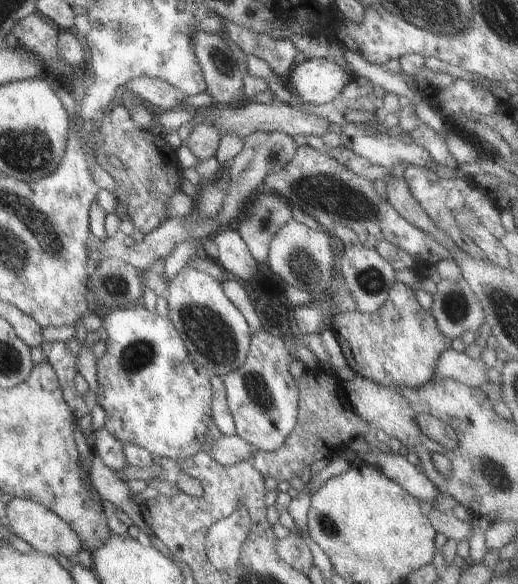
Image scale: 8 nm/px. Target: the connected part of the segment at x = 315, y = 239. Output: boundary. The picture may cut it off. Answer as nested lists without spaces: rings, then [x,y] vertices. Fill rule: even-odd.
[[[291,218],[280,226],[270,239],[264,264],[286,284],[321,297],[331,280],[334,252],[332,235],[323,230],[310,230],[301,222]]]

